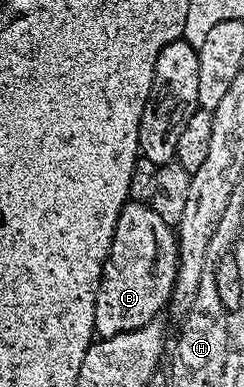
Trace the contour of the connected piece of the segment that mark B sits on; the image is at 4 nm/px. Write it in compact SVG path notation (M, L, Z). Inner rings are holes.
M128 200L123 209L119 212L119 218L115 224L115 230L113 231L113 239L111 240L111 246L109 247L109 255L105 259L103 264L103 274L99 280L99 290L95 296L95 331L100 338L112 337L118 333L128 333L134 329L140 329L145 327L145 323L156 320L160 316L159 312L164 312L164 309L168 306L171 299L171 289L175 286L175 276L179 270L179 247L177 244L177 233L172 226L165 223L165 219L161 219L161 215L157 215L157 211L151 209L150 204Z

